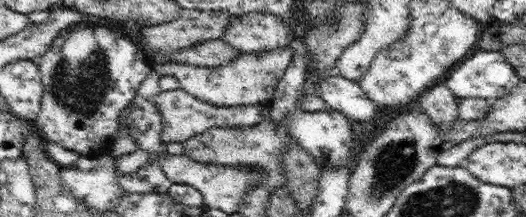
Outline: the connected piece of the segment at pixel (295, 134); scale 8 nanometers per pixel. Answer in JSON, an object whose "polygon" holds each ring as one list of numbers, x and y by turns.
{"polygon":[[296,37,289,44,293,50,293,59,289,63,289,67,285,70,281,78,281,85,277,85,274,96,271,99,271,120,275,123,285,126,289,135,296,141,305,151,309,152,315,158,315,164,319,168,331,169,336,166,345,166,350,162,349,171,353,165,353,139,351,138,351,123,348,117,334,109,327,111,315,111,315,113,306,113,298,108,299,96,303,94,303,87,306,77,305,62,305,44,302,39]]}

